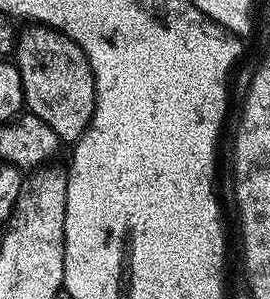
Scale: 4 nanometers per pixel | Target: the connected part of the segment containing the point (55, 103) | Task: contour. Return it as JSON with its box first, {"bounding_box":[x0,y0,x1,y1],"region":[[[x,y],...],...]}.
{"bounding_box":[16,25,96,141],"region":[[[26,25],[16,35],[16,62],[24,81],[25,110],[40,117],[59,141],[76,141],[90,128],[96,89],[92,65],[76,41],[55,27]]]}

